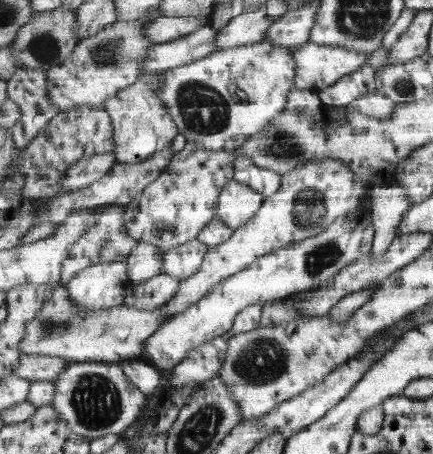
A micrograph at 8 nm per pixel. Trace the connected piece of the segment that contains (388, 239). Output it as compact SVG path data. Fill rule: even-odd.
M379 182L375 186L370 186L370 190L372 199L370 208L372 209L372 222L375 226L375 240L371 255L379 257L379 255L386 255L390 247L393 246L392 242L397 239L398 227L413 203L409 200L407 187L400 182L395 182L392 185Z

